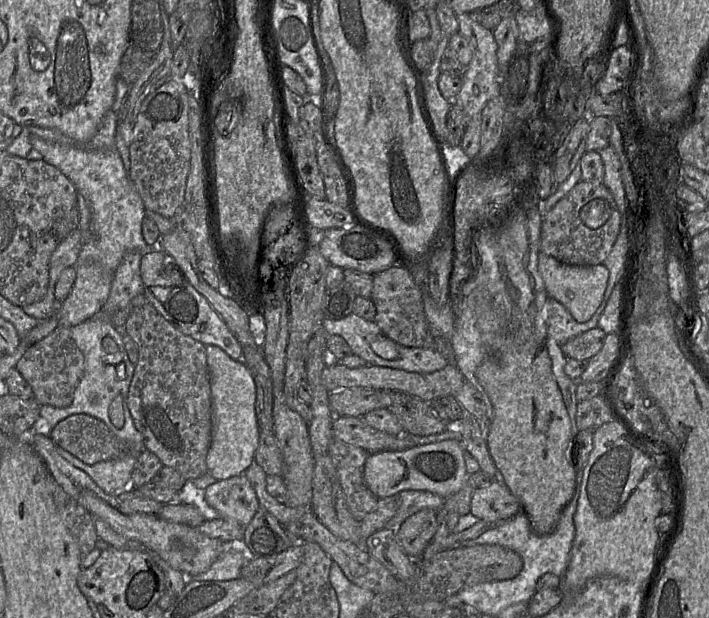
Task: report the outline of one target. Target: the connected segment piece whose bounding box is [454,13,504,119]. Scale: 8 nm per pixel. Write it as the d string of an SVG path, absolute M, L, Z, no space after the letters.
M469 13L457 15L459 32L465 36L473 47L473 58L467 66L463 76L463 85L456 96L454 103L461 105L468 119L481 115L486 104L501 94L501 87L504 81L503 74L498 66L497 43L493 31L483 27L475 21Z

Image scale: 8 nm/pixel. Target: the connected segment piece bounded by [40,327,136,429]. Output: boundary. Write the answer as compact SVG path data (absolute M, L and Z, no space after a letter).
M108 327L107 332L109 333L108 338L112 339L118 346L118 351L115 354L109 354L108 359L85 359L84 365L84 375L79 382L78 386L74 391L74 396L71 404L65 408L57 408L50 405L41 405L40 407L40 418L46 422L46 425L49 426L51 429L55 427L55 425L62 421L63 419L67 418L68 416L74 414L88 414L95 418L102 420L107 427L109 428L109 424L112 424L114 427L122 427L125 424L124 418L124 407L122 404L122 397L117 396L114 400L114 397L117 393L112 392L110 393L108 389L111 387L107 386L106 382L106 369L105 366L109 365L116 365L116 364L124 364L125 366L125 379L126 377L130 376L130 384L134 375L135 366L128 358L127 352L124 347L123 343L123 335L126 333L119 333L115 327Z

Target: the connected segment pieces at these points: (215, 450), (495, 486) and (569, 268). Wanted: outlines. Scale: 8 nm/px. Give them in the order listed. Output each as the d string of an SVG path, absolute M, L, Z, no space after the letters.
M205 346L211 393L211 443L207 473L216 480L241 475L254 462L260 428L256 417L254 379L242 360L234 360L221 348Z
M492 480L486 487L476 488L471 497L470 513L487 522L505 521L521 510L519 500L505 484Z
M539 252L537 270L547 296L561 303L576 322L584 323L591 319L603 300L609 279L609 272L603 264L569 265Z

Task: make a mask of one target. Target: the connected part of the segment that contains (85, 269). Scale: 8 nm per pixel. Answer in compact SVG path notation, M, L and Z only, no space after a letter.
M88 260L78 266L76 284L60 307L60 326L74 327L91 319L108 300L113 273Z

